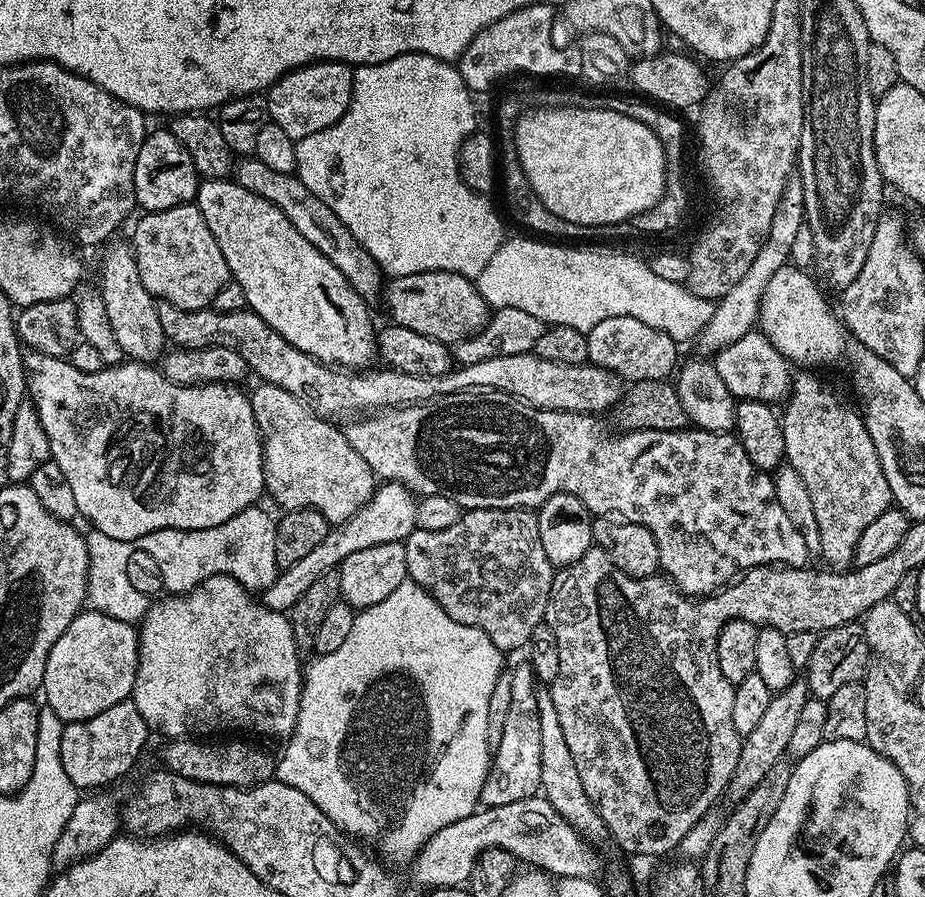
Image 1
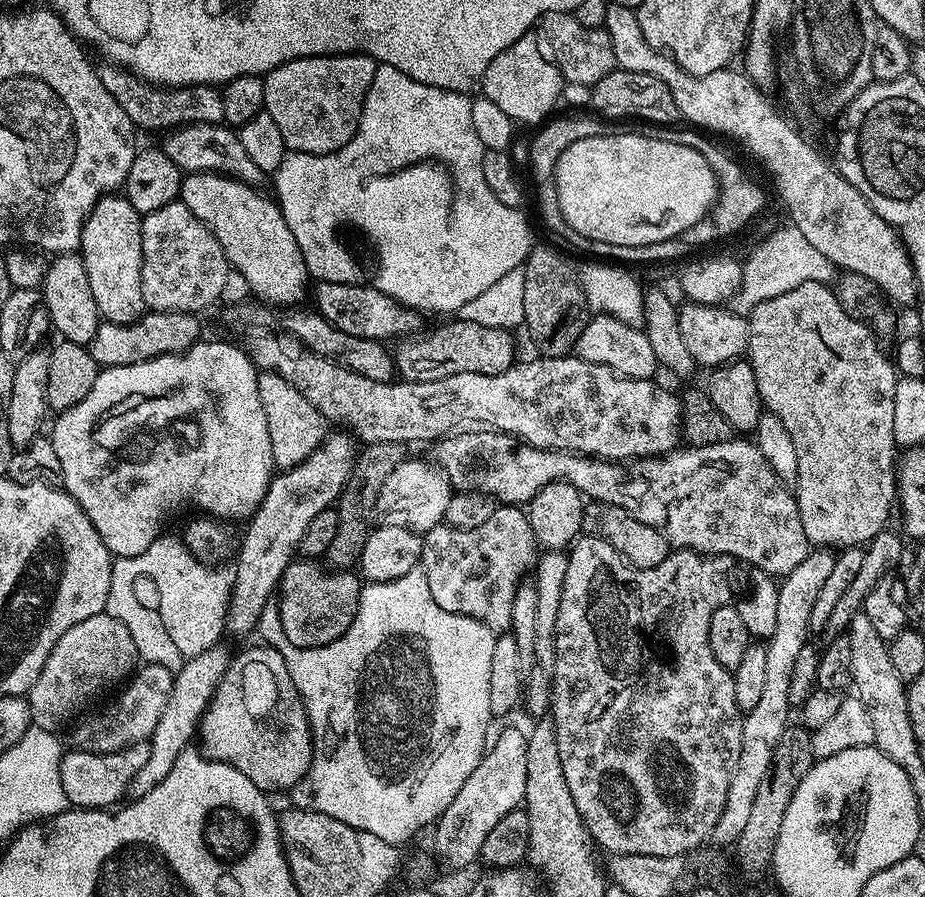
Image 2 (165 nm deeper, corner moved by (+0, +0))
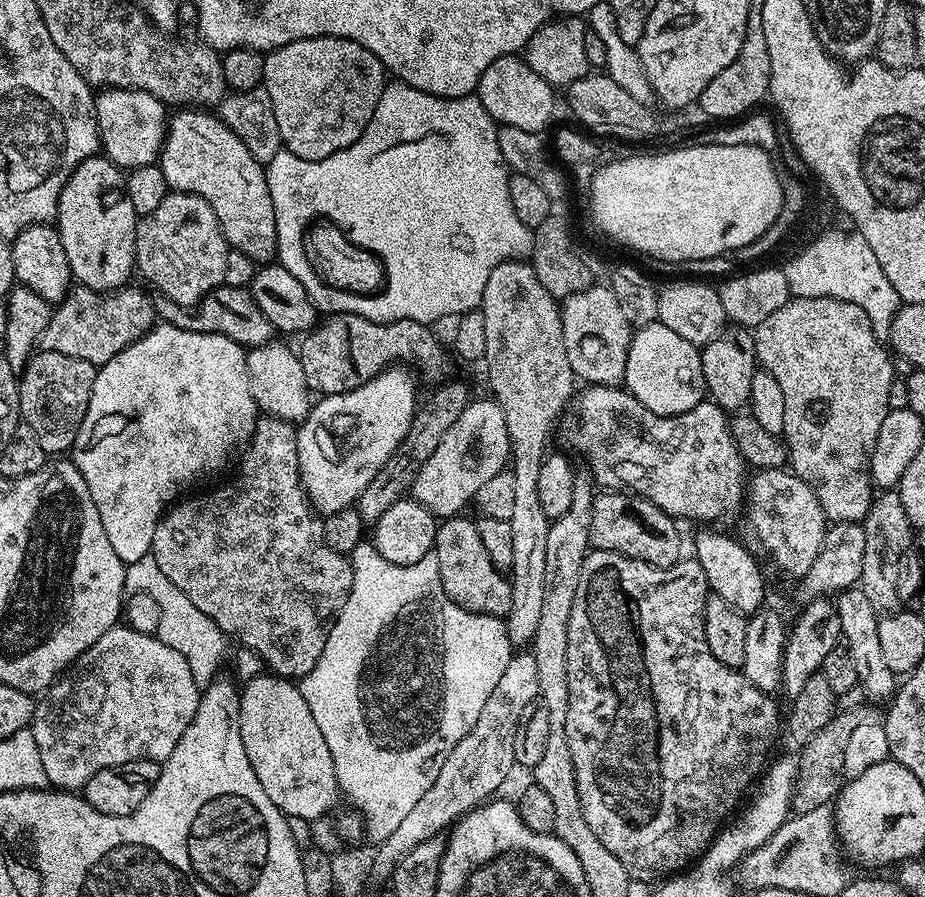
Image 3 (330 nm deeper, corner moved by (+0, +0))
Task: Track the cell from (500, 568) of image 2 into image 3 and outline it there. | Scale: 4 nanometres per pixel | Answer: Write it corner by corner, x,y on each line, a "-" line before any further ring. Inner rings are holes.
457,514
441,519
436,530
434,555
438,558
438,574
442,578
442,586
458,606
471,612
504,618
511,604
509,577
496,568
494,562
490,562
490,554
486,554
486,546
482,546
482,538
478,538
475,523
464,518

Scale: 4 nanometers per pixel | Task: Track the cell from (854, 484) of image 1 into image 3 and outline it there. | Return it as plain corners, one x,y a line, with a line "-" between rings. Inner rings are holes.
797,296
788,299
784,306
755,327
754,335
756,363
778,380
785,399
782,440
787,447
791,471
814,490
829,521
863,521
874,499
869,456
875,448
879,426
889,412
887,395
894,379
889,349
874,334
862,306
834,298

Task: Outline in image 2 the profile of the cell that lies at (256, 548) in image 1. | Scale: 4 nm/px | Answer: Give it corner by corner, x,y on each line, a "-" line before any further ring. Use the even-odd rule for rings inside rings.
161,534
146,551
138,554
136,568
143,576
154,578
158,586
161,620
169,630
171,641
184,658
198,655
225,635
228,601
232,595
229,577
211,572
203,559
197,558
183,539

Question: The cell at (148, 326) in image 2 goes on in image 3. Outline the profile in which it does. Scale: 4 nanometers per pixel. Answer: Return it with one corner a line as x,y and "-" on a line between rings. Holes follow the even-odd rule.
76,286
53,311
50,326
40,336
39,347
46,352
70,354
97,366
110,362
114,354
122,354
126,346
138,342
157,323
153,297
140,288
125,286
115,292
95,292

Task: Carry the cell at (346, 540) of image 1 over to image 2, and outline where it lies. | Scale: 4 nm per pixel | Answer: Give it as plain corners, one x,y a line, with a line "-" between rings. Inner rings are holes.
405,458
401,464
394,466
390,478
382,482
382,490
378,494
374,509
375,515
380,515
380,524
412,528
415,532
423,534
437,524
444,523
446,506
454,489
443,471
437,468
435,463
425,460

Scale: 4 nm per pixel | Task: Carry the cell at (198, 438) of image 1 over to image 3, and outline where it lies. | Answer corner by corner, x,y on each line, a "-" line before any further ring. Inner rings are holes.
160,322
138,342
126,346
126,350
122,350
122,354
114,354
114,358
110,358
110,362
97,367
94,390
90,394
90,406
86,410
86,418
78,430
78,438
72,443
70,459
82,474
82,478
86,478
90,498
94,498
94,506
98,506
98,518
102,518
102,527
106,529
106,538
110,538
110,546
114,546
114,554
118,554
118,558
122,558
125,566
138,562
138,558
151,553
154,530
164,513
170,506
177,503
181,494
192,490
187,490
187,488
194,487
199,480
204,480
207,476
212,476
227,466
232,452
239,453
242,446
247,445
248,441
252,439
252,431
256,428
257,419
258,409
254,402
254,394
250,394
250,374
245,349
222,334
202,334

